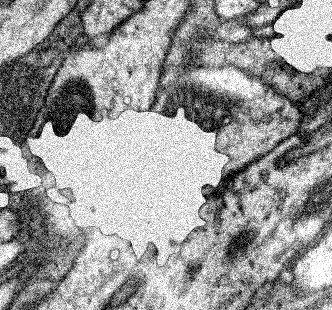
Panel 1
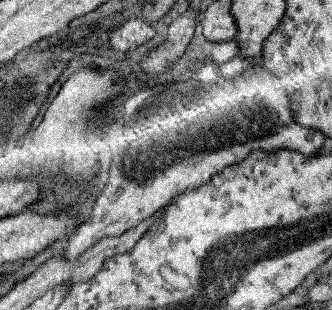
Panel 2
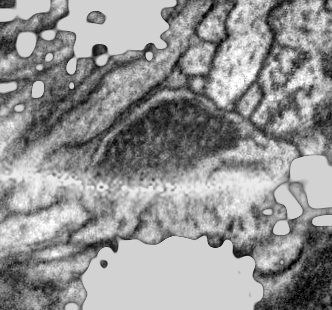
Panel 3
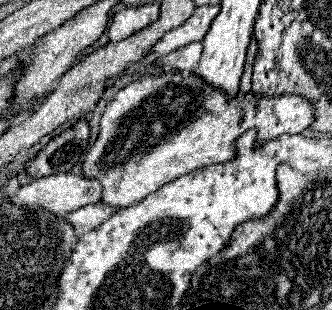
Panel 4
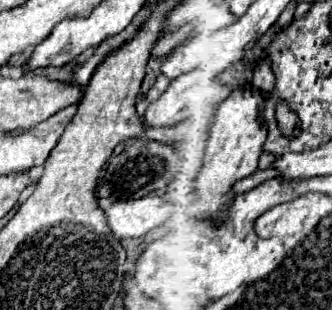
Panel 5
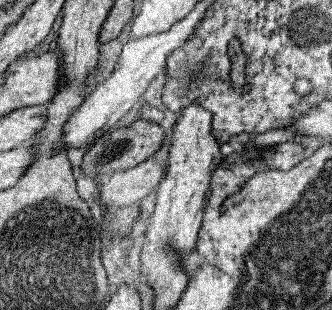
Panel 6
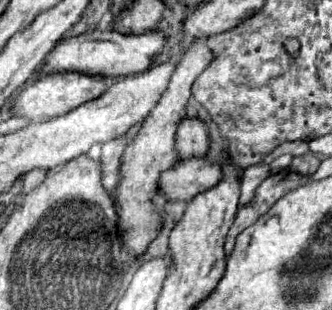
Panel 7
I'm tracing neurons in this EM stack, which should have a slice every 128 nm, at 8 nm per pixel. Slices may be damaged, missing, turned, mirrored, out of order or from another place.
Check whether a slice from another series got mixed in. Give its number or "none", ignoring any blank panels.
none

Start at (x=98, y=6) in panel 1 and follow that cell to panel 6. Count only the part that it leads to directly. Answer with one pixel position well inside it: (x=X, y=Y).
(x=161, y=11)

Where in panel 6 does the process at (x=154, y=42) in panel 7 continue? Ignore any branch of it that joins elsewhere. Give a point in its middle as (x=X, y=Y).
(x=35, y=81)

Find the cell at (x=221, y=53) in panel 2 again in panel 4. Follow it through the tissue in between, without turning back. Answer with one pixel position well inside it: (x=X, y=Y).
(x=197, y=27)

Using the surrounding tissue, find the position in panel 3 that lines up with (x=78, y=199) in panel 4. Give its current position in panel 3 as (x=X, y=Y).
(x=90, y=226)

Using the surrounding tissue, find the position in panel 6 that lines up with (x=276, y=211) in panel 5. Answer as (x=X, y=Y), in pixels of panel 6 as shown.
(x=246, y=178)

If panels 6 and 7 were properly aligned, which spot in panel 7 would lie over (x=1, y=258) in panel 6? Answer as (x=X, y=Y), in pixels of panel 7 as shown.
(x=25, y=246)

